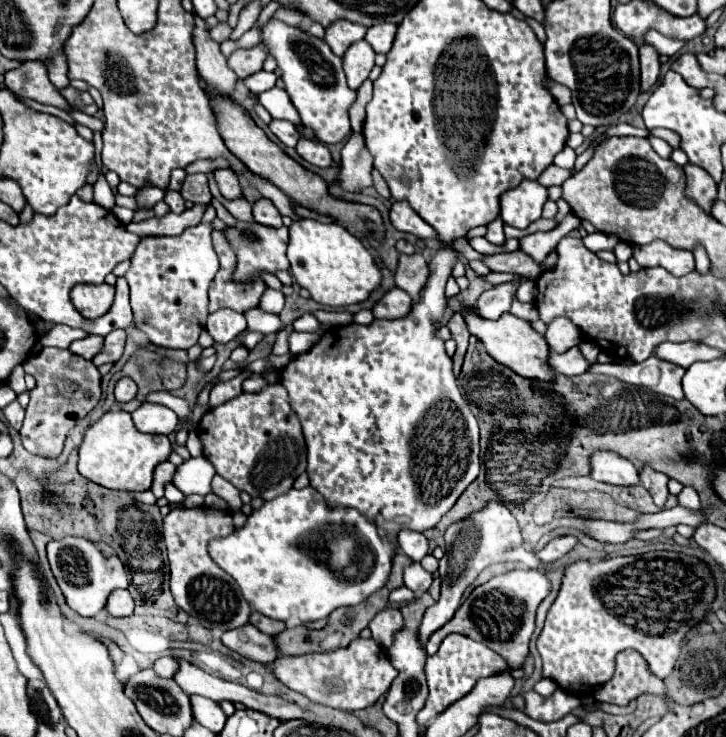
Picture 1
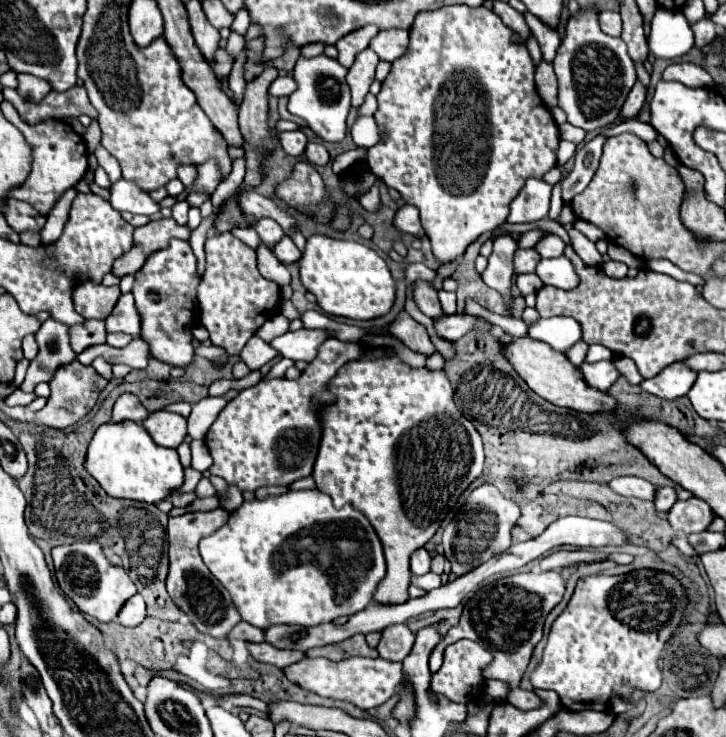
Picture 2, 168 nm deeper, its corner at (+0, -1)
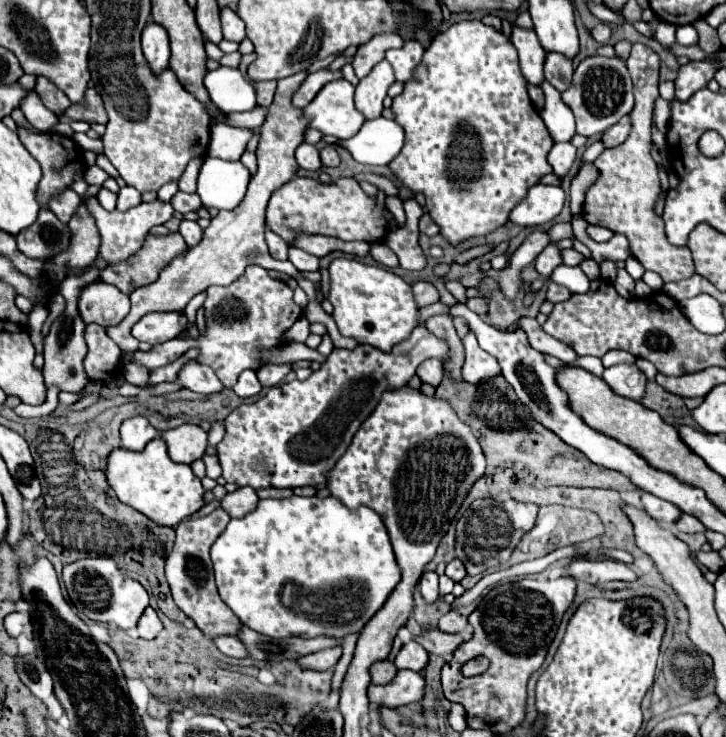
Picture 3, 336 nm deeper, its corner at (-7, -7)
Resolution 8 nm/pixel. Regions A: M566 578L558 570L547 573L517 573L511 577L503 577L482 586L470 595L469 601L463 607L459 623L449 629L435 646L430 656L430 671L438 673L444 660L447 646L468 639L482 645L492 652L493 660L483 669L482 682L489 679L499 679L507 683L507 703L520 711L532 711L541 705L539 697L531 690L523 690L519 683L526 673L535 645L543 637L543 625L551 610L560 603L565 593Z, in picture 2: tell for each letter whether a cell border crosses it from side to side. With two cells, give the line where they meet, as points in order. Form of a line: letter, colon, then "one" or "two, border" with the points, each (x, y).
A: one

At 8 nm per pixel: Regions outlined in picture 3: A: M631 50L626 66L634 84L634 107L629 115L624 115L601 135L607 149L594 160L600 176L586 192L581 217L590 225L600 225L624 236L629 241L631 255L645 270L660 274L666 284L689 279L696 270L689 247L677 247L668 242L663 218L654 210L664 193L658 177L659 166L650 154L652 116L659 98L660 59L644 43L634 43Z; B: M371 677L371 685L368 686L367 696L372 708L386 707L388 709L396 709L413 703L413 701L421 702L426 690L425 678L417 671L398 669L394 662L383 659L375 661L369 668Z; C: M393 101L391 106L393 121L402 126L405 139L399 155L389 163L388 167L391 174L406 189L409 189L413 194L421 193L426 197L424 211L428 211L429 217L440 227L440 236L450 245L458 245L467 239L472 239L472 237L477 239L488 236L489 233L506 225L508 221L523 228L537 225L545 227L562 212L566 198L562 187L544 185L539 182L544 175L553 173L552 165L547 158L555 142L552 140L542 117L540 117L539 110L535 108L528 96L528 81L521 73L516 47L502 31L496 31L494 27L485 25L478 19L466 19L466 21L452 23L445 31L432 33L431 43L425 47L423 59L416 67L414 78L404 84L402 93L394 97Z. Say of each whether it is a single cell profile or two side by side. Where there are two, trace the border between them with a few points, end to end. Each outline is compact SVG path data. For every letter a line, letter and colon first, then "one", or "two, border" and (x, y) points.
A: two, border (629, 113), (631, 128), (626, 138), (619, 144), (607, 148)
B: two, border (398, 669), (389, 682), (384, 684), (371, 682)
C: two, border (538, 183), (510, 211), (509, 220)

